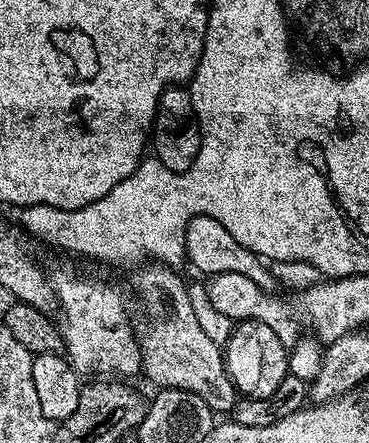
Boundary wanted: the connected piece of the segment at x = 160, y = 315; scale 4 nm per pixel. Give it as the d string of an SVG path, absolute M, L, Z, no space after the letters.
M153 264L149 268L149 291L145 294L149 323L139 334L144 377L149 377L157 388L186 390L195 392L195 396L203 396L214 412L232 411L239 395L225 367L222 347L211 340L199 325L192 308L190 287L185 287L176 269L164 264Z

